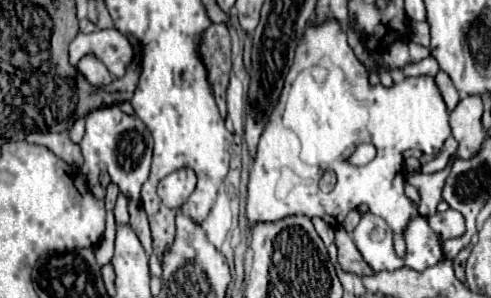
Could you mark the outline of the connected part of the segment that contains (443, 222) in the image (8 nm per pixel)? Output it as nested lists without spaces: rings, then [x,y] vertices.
[[[446,209],[442,213],[434,213],[430,217],[426,217],[432,231],[442,239],[452,239],[452,237],[460,237],[464,235],[464,217],[454,211],[454,209]]]

